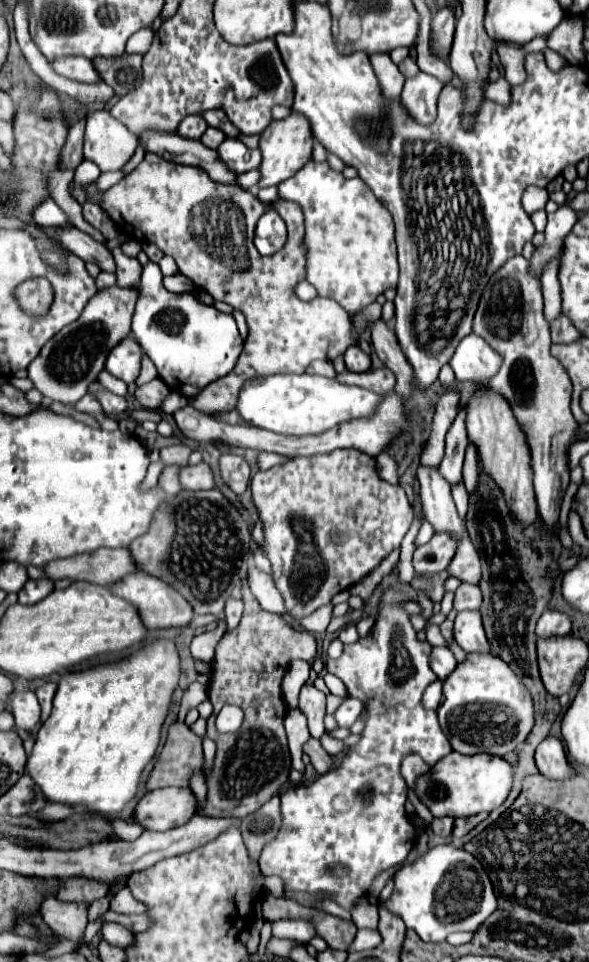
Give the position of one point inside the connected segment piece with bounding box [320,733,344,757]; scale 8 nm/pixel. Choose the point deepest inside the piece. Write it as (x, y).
(332, 746)

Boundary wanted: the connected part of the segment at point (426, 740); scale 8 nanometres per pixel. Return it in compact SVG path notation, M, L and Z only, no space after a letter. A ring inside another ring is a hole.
M384 593L384 599L380 603L380 617L372 627L370 635L352 645L346 645L340 659L330 659L326 663L328 673L344 681L348 695L364 703L364 731L360 733L360 741L348 749L338 769L318 775L308 785L300 785L282 793L280 831L276 839L266 843L258 861L260 871L264 875L276 875L284 881L286 897L292 897L308 909L316 909L320 901L330 899L342 909L352 911L370 891L372 881L378 873L396 867L406 859L406 855L414 847L416 829L404 811L408 789L404 777L400 775L400 763L404 755L418 753L432 767L436 761L440 761L452 751L446 735L438 725L436 711L422 707L422 695L426 687L436 679L430 669L432 645L428 641L418 641L416 631L410 625L408 615L400 609L400 605L400 593ZM336 865L342 865L348 873L336 875L332 871Z

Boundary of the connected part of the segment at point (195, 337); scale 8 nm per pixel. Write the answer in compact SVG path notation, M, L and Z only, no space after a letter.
M156 263L143 266L140 280L140 297L132 319L132 335L144 353L158 369L158 377L180 395L194 397L212 381L228 375L242 349L244 339L238 333L236 321L230 313L222 313L198 301L192 291L170 293L162 287L163 275Z

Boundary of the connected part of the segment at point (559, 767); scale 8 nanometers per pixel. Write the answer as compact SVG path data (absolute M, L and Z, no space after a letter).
M546 737L536 747L536 767L548 779L566 779L572 773L572 767L566 761L564 745L556 737Z

